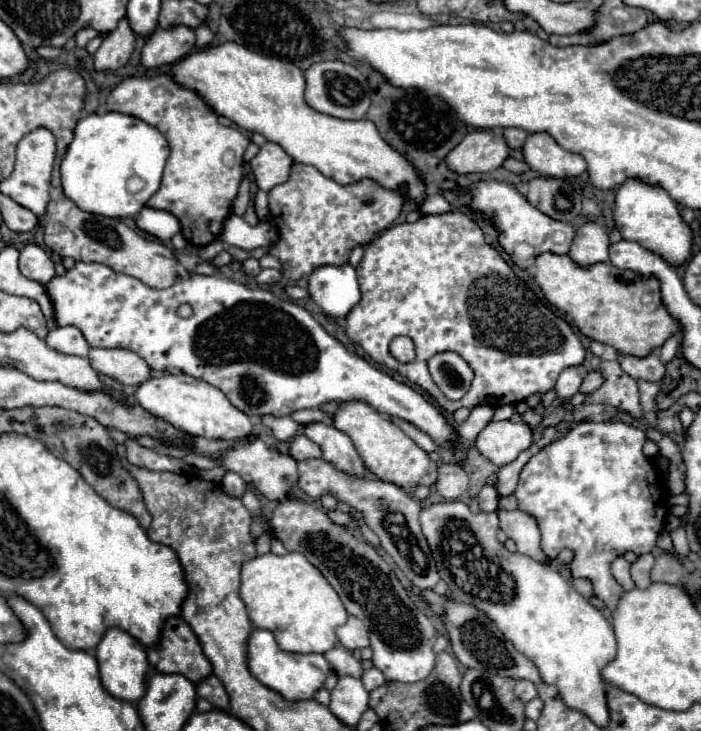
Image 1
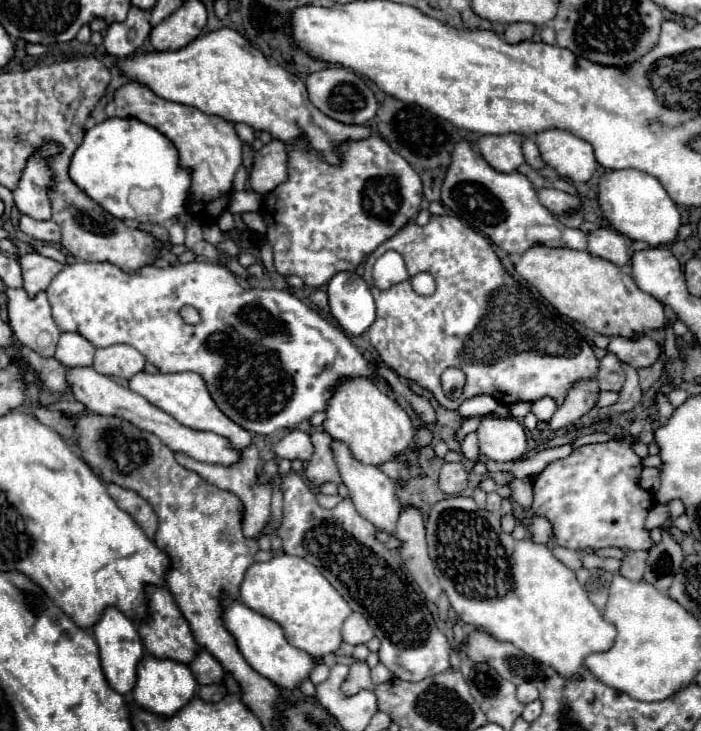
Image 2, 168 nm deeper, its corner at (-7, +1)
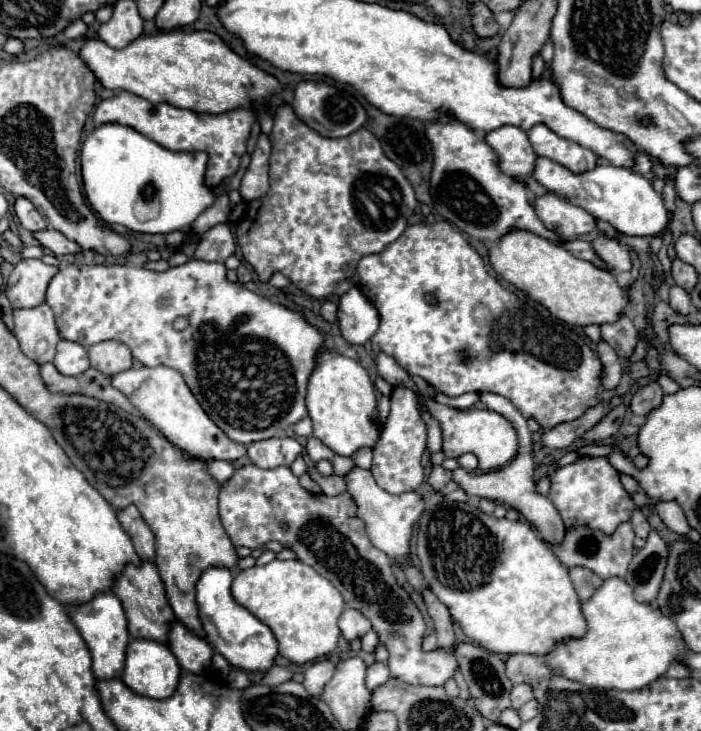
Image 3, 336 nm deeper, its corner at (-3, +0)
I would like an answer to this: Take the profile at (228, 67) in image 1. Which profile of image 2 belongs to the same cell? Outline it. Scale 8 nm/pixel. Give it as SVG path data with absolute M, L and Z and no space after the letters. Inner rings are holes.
M230 28L202 34L176 52L154 50L122 58L118 60L118 68L126 78L148 86L164 100L194 106L228 122L244 122L254 130L270 132L272 138L282 142L296 138L296 134L304 130L304 134L312 138L312 146L324 150L324 154L328 154L332 138L364 138L364 134L372 134L368 126L344 126L320 114L308 100L306 86L294 74L286 72L282 66L268 64L260 50L252 48L246 38Z

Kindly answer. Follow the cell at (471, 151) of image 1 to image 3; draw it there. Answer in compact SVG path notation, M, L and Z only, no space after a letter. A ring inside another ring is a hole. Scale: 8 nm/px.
M504 125L494 129L484 139L498 155L500 169L516 179L522 179L532 173L536 153L528 143L528 135L524 129L514 125Z

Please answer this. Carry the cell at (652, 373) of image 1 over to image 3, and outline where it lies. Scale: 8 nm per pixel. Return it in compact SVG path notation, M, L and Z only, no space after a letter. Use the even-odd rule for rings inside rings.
M622 315L616 323L612 325L602 325L602 339L618 353L620 359L630 359L634 355L636 343L638 343L638 331L634 323Z

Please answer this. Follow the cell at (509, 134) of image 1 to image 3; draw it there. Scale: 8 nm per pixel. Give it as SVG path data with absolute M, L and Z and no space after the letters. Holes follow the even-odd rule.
M536 157L536 171L532 175L542 187L586 209L590 215L608 221L622 235L656 237L666 229L670 221L670 213L666 211L662 197L654 191L652 181L640 173L628 171L626 167L614 167L604 163L592 171L576 175L556 161L550 161L546 157Z

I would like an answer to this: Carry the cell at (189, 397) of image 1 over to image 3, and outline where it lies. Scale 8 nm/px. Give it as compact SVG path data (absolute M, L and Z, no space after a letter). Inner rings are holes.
M140 367L140 369L128 369L112 377L112 385L122 391L128 401L148 419L152 421L172 445L178 449L198 455L202 459L228 459L236 461L242 455L246 455L246 445L242 443L232 443L212 419L208 419L206 411L196 403L196 397L192 391L188 391L188 385L184 383L184 377L170 369L170 367Z

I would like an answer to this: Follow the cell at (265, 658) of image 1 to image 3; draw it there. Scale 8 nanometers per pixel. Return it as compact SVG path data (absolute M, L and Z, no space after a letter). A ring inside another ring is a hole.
M222 567L206 569L200 581L196 583L196 601L198 601L200 621L206 631L206 639L234 667L248 673L266 673L272 669L278 657L278 641L268 625L264 625L260 619L256 619L256 615L252 615L246 607L234 601L230 585L232 585L232 571Z

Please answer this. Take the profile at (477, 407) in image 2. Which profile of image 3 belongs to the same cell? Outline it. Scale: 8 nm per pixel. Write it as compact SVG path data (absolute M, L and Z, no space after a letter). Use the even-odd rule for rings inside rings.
M476 392L465 393L455 398L446 397L446 395L440 395L440 393L436 395L436 401L438 401L438 403L448 405L448 407L456 407L456 409L460 410L471 408L479 402L479 399L479 393Z

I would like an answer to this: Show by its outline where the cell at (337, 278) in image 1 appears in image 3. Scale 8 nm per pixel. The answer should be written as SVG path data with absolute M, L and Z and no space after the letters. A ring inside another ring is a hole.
M356 285L338 299L338 323L342 337L354 345L370 341L378 329L378 311Z

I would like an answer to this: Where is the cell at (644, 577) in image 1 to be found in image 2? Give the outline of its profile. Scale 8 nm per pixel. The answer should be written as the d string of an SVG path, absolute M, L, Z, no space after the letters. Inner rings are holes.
M626 550L626 552L624 552L624 558L620 560L620 562L622 562L620 574L622 574L624 578L628 578L628 580L642 580L646 558L648 558L646 552L632 552L632 550Z

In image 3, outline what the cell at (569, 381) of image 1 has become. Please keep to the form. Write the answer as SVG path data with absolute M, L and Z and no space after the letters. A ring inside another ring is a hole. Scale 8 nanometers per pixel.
M598 401L580 419L574 419L572 423L558 423L556 427L548 429L542 435L542 445L550 447L550 449L564 449L574 439L582 437L590 427L594 427L602 419L602 415L604 415L604 405L602 405L602 401Z

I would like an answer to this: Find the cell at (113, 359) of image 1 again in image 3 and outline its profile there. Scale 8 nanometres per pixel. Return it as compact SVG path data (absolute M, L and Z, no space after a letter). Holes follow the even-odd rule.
M102 341L90 347L90 365L96 371L112 377L132 367L132 353L120 341Z

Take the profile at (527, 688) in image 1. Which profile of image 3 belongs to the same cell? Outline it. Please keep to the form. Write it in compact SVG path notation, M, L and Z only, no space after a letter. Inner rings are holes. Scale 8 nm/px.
M514 685L512 693L510 693L510 699L512 699L512 707L514 709L520 709L524 703L528 703L532 699L532 689L528 685Z

